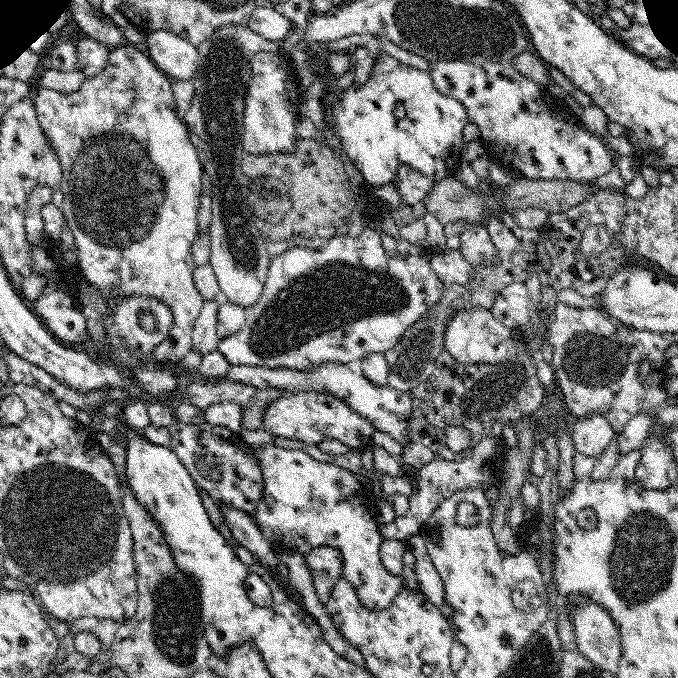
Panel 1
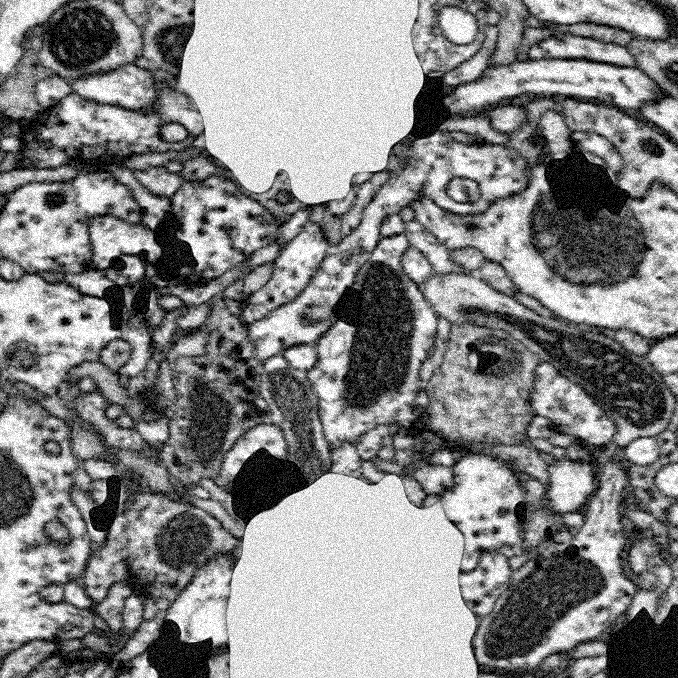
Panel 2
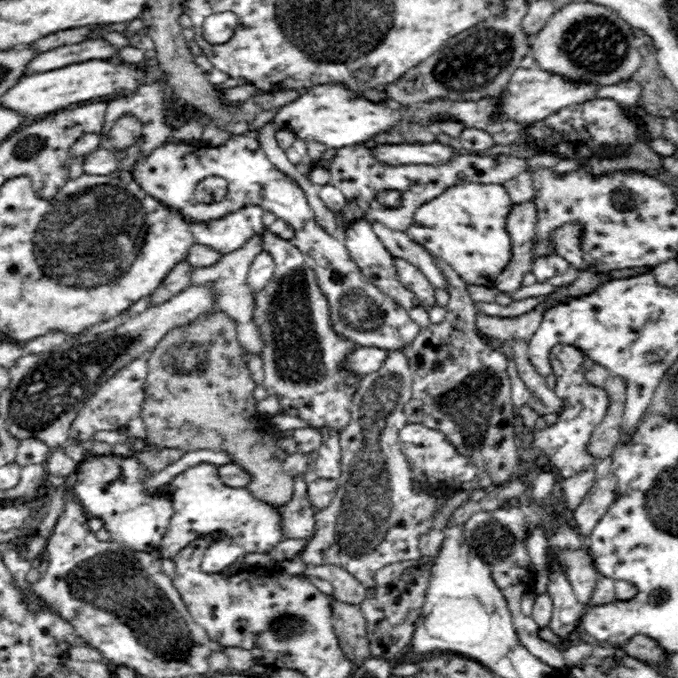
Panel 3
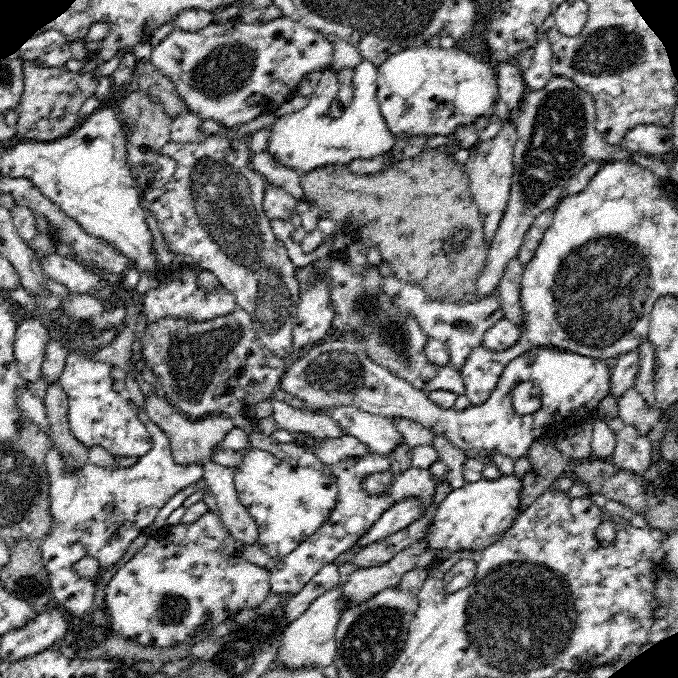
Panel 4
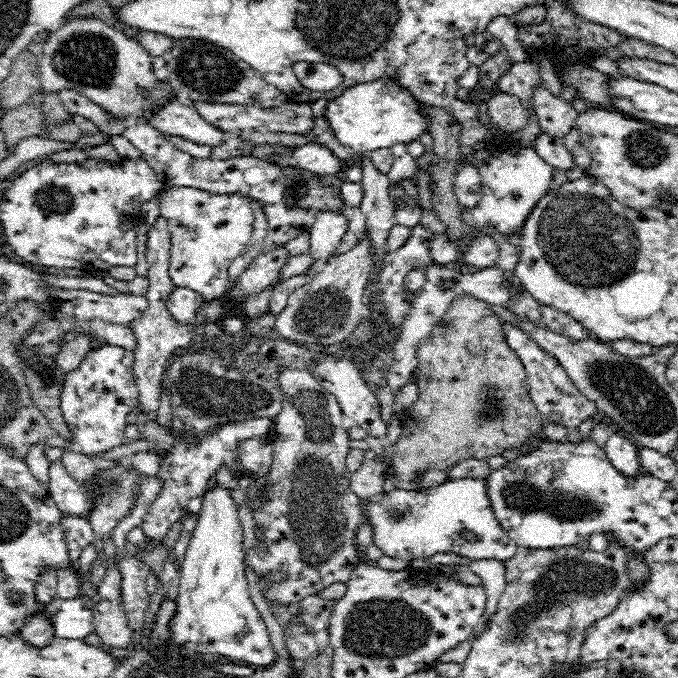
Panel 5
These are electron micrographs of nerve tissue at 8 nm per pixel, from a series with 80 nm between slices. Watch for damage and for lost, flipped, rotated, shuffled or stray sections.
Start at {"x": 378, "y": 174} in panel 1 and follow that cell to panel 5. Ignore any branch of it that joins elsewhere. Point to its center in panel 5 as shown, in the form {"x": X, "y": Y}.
{"x": 408, "y": 524}

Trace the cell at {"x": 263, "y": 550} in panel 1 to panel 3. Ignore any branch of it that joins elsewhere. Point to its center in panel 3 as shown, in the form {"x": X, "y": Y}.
{"x": 396, "y": 155}

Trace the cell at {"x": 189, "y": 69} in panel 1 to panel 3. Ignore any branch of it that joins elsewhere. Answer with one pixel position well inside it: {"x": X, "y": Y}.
{"x": 4, "y": 353}

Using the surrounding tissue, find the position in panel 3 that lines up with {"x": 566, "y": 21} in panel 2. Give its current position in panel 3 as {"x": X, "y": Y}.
{"x": 111, "y": 21}

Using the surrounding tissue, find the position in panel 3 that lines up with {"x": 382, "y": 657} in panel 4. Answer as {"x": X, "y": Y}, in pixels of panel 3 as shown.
{"x": 472, "y": 47}

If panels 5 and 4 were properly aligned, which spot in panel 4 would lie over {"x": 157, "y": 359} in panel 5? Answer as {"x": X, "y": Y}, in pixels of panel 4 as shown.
{"x": 174, "y": 420}

